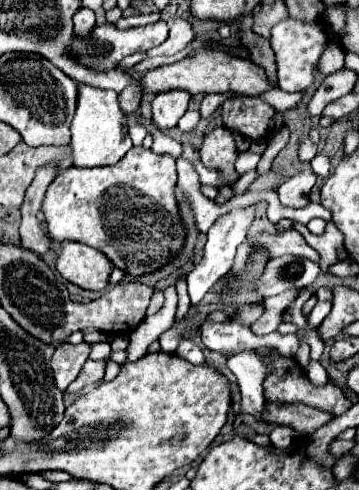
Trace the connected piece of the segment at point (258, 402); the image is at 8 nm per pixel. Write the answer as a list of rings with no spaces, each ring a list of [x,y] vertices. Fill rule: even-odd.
[[[241,352],[227,358],[227,368],[237,376],[241,388],[241,413],[234,420],[234,430],[242,423],[244,414],[251,414],[255,420],[261,420],[265,406],[261,384],[267,374],[267,360],[257,356],[257,352]]]

